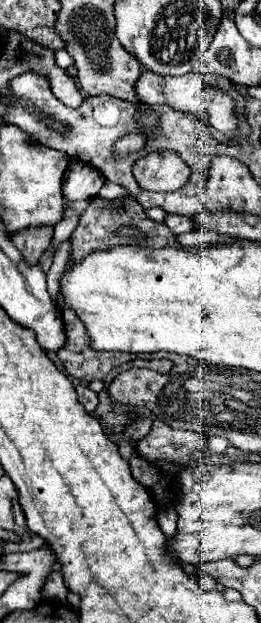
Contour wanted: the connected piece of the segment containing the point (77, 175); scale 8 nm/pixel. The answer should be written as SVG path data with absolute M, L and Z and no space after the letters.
M74 160L68 164L64 184L62 184L62 194L70 202L90 200L98 194L104 182L106 180L98 168L92 168L92 164Z

